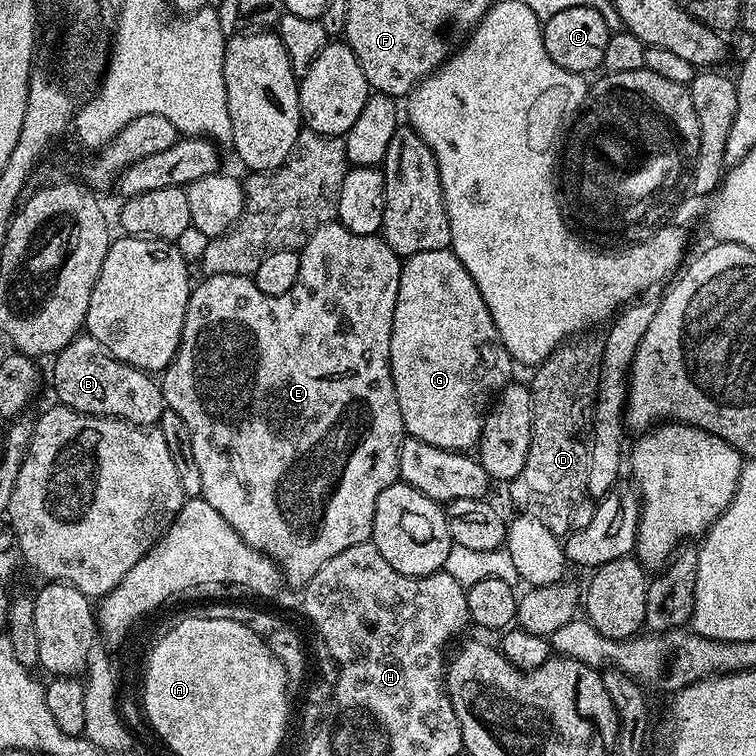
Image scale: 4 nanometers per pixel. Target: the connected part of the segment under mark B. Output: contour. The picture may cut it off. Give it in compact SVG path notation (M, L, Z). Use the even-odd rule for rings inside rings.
M87 334L76 336L61 352L56 353L51 364L55 399L67 408L91 416L109 416L115 420L125 420L137 424L140 428L159 425L160 416L166 410L159 383L149 373L105 352L102 342L98 342L94 337Z

